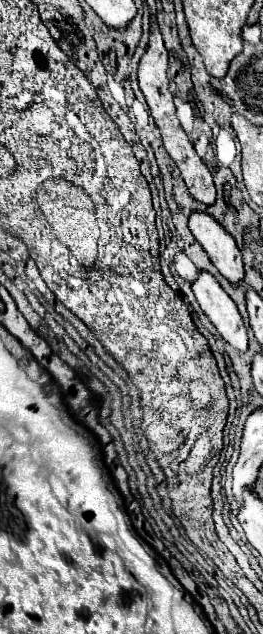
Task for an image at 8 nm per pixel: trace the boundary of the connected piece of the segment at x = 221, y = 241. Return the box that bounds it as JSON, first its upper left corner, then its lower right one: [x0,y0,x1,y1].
[190,212,244,284]

